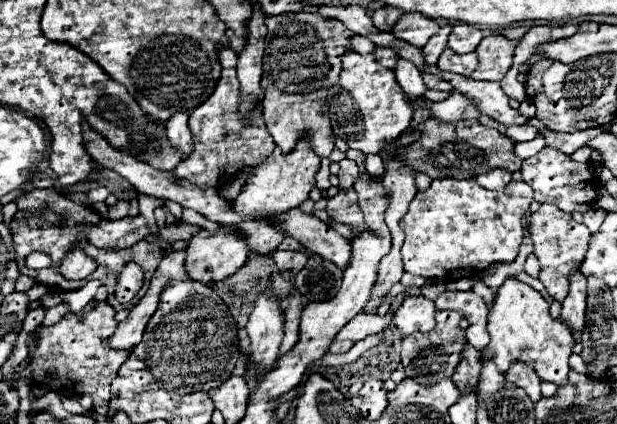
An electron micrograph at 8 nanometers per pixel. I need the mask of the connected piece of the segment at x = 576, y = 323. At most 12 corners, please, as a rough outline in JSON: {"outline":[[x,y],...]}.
{"outline":[[569,277],[559,319],[573,331],[585,327],[587,279]]}

